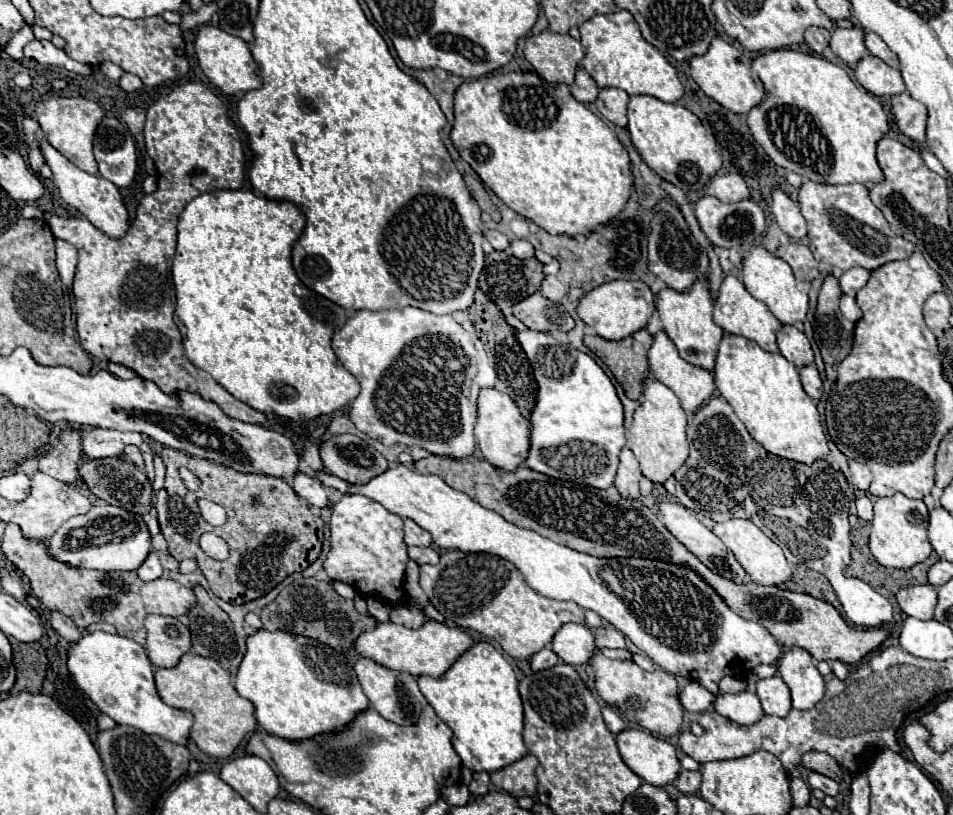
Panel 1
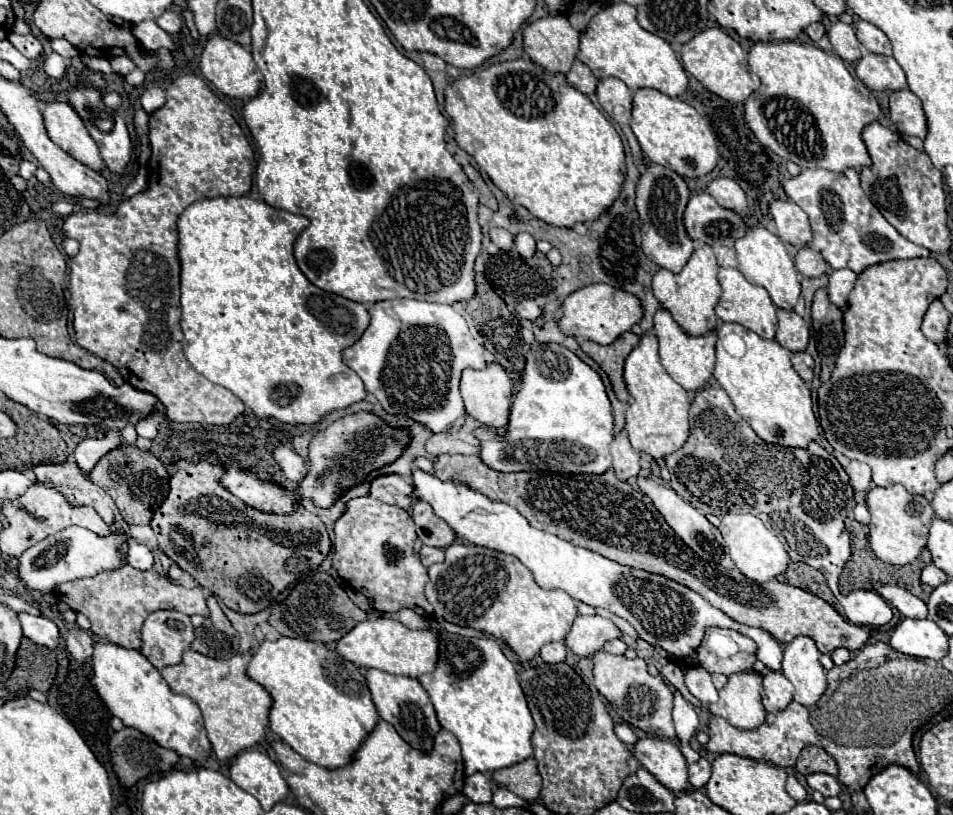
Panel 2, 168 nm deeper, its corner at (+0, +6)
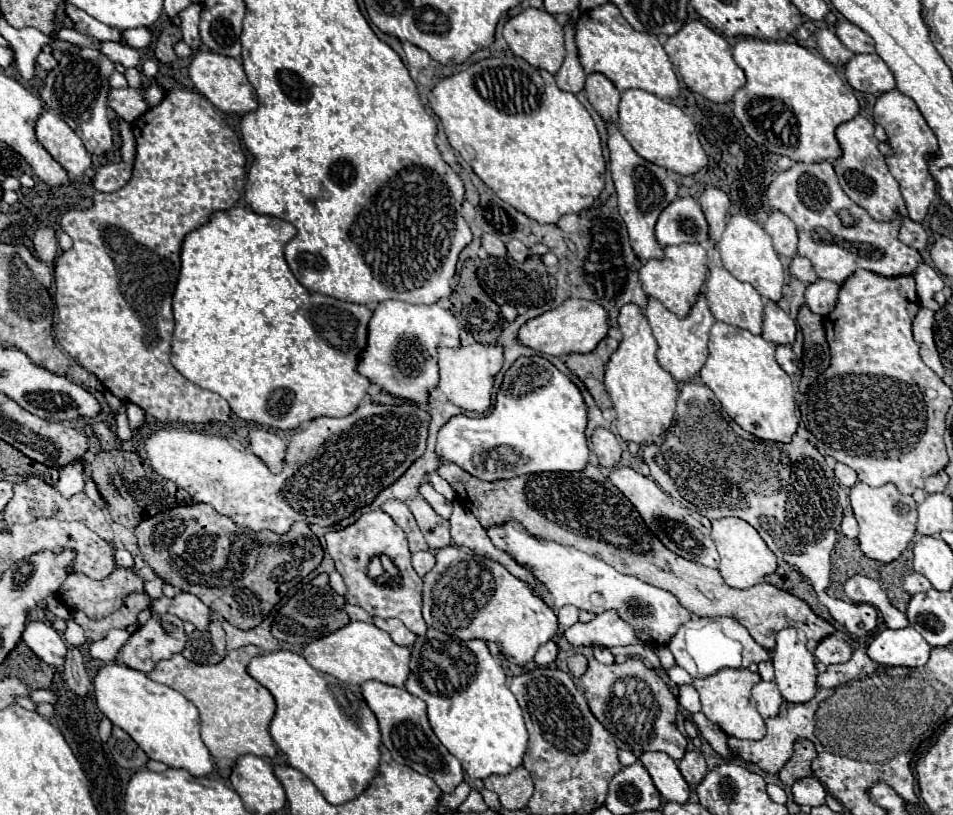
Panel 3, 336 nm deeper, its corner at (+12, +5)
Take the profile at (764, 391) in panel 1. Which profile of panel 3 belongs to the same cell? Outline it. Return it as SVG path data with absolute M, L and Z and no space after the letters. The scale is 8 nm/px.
M717 321L711 327L709 333L709 357L703 369L699 371L699 377L703 383L715 393L727 415L747 433L765 439L765 441L779 441L779 443L789 443L791 437L797 433L797 415L795 415L795 391L793 391L793 381L791 377L777 365L775 361L775 345L765 341L761 335L751 335L745 329L727 325Z

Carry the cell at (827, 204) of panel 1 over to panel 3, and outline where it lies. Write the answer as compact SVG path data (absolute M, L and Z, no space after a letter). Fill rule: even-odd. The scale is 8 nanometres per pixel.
M829 161L823 163L795 163L791 169L779 173L767 187L769 205L793 219L799 233L799 255L813 263L821 279L843 283L857 269L867 269L885 277L905 275L921 265L919 251L903 245L897 239L897 223L879 223L865 209L853 203L839 185L839 179ZM847 209L855 217L853 225L839 221L839 211Z

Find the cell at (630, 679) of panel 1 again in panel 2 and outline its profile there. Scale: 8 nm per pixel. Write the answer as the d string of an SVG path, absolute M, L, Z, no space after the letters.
M595 652L593 656L593 676L597 690L605 696L611 708L631 726L641 728L647 734L675 740L675 728L671 720L673 710L673 690L661 676L651 676L647 672L647 664L641 658L629 660L625 656L615 656L609 652Z

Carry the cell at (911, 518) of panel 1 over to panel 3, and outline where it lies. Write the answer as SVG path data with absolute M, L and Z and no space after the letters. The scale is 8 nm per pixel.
M857 481L851 487L851 507L859 523L859 545L861 551L875 561L891 563L895 561L905 547L915 539L917 535L917 505L911 495L901 495L895 485L887 483L883 487L869 487L861 481Z

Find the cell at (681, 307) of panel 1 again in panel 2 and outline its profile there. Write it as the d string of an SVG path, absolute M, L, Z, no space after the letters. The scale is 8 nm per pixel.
M701 246L697 248L685 268L679 274L673 274L665 268L661 268L653 276L653 294L655 298L671 312L675 322L687 332L687 334L707 334L709 330L717 328L717 316L715 316L715 304L719 302L721 296L721 286L717 282L717 270L719 264L715 260L713 248L711 246Z

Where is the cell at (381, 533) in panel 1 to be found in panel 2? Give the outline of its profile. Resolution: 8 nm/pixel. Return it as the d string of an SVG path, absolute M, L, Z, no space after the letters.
M371 496L355 498L355 500L349 502L347 512L335 522L335 558L333 558L333 570L349 586L353 586L361 594L365 594L367 600L371 602L371 606L377 612L393 614L393 612L399 612L401 608L413 608L413 610L423 610L423 612L417 612L419 616L431 618L433 608L427 602L425 592L423 592L429 576L427 576L427 568L421 564L421 560L413 552L415 540L417 540L415 522L411 520L411 516L405 510L401 510L397 506L383 504L381 500L375 500Z

